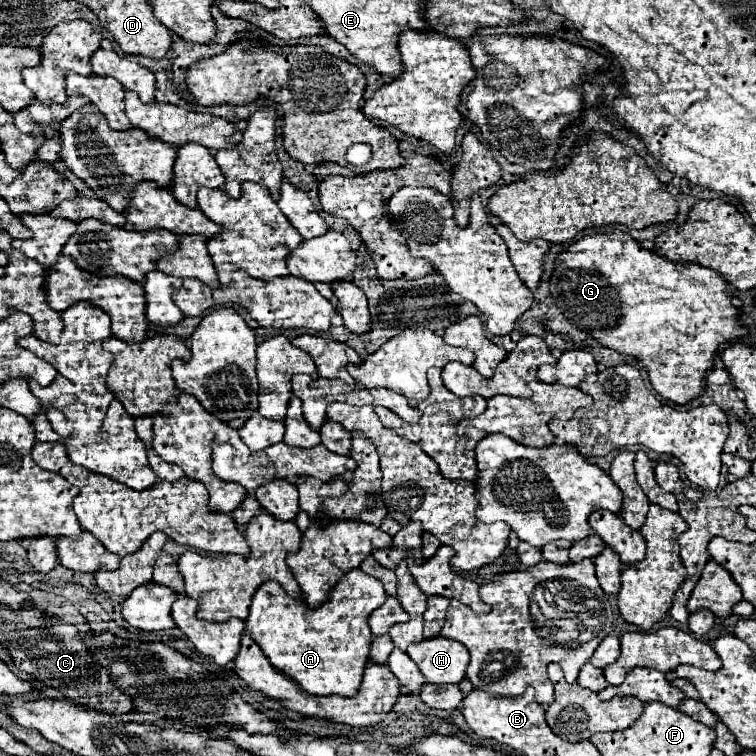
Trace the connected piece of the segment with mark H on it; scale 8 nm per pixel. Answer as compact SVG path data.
M440 635L424 639L418 645L410 645L406 653L418 665L426 681L436 685L458 685L464 679L470 661L468 649L462 643Z

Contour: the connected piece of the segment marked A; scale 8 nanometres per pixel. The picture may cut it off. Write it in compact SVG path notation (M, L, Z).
M352 569L330 591L326 603L312 609L304 599L290 597L278 581L262 583L250 603L246 627L252 639L262 647L270 663L290 675L304 691L312 695L352 697L362 681L368 661L372 631L368 617L386 601L386 591L376 577Z

